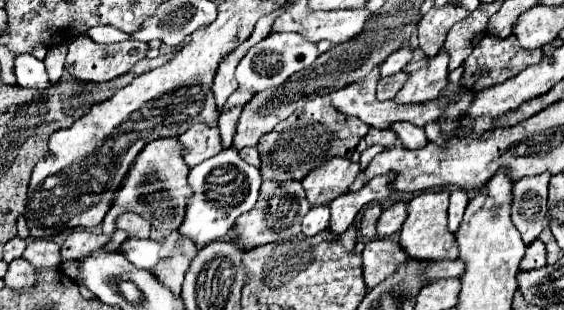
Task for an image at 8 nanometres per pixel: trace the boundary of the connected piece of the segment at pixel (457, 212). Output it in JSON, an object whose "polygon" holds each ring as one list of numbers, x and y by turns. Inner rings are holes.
{"polygon":[[454,189,450,195,450,209,448,209,448,229,452,233,458,231,466,205,468,205,468,191,466,189]]}

